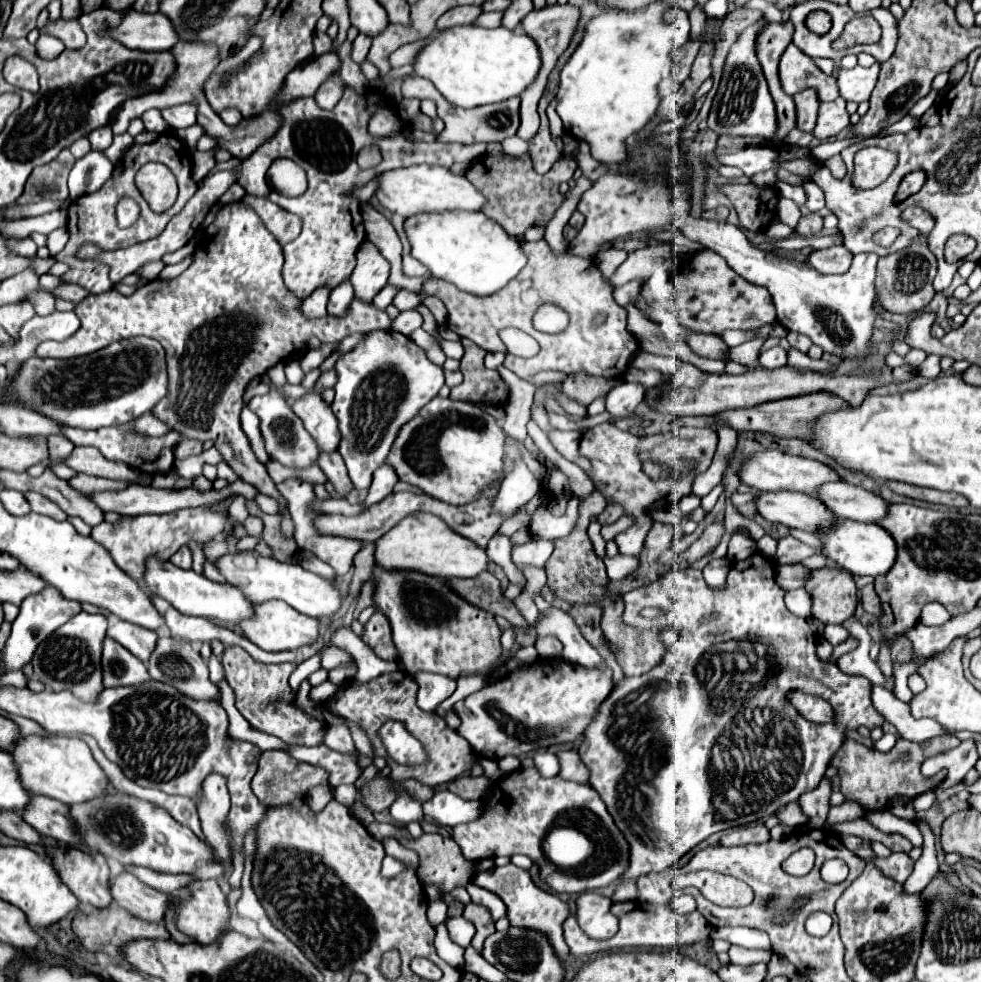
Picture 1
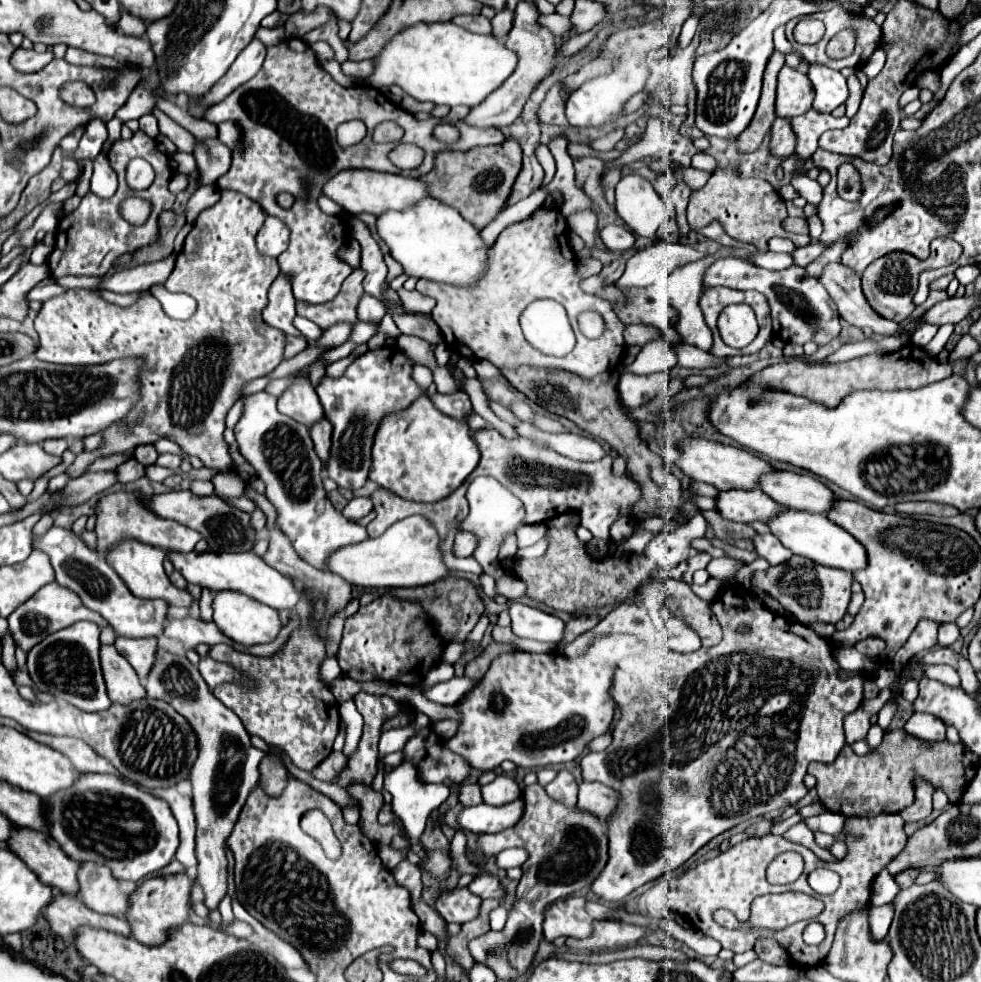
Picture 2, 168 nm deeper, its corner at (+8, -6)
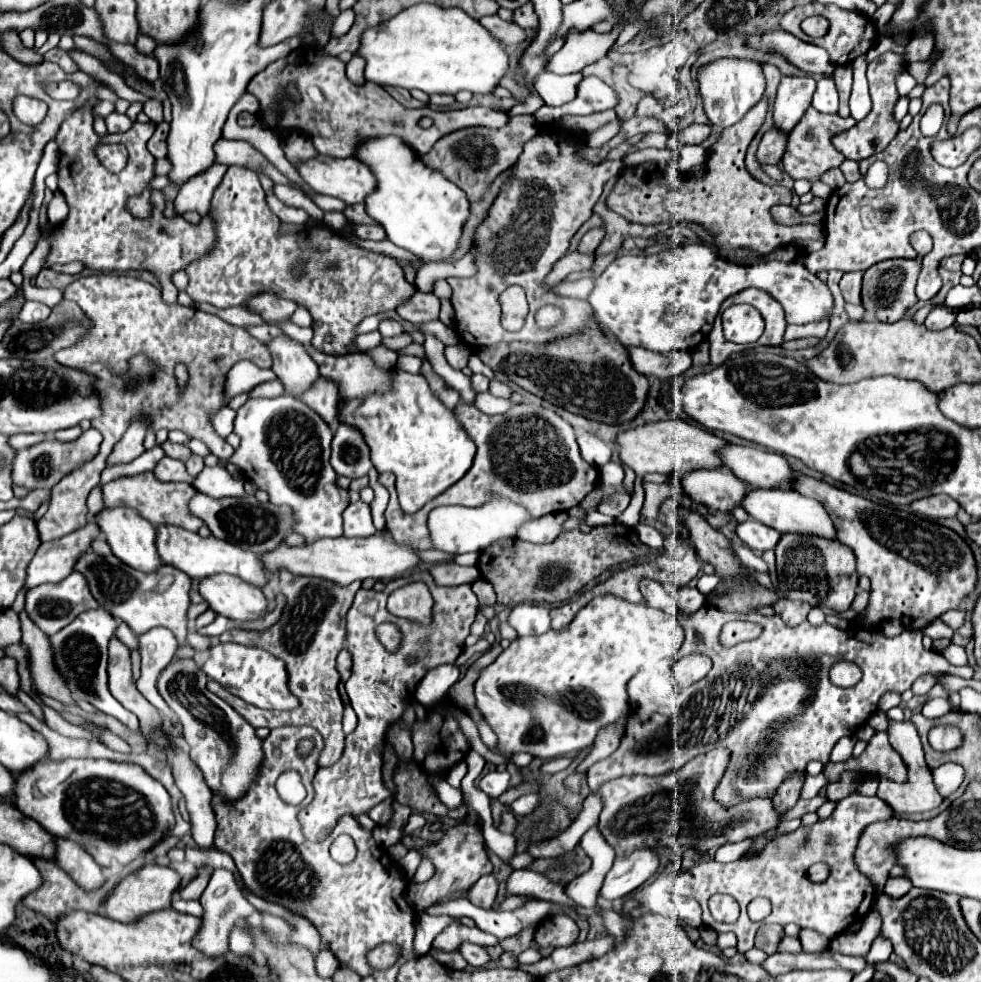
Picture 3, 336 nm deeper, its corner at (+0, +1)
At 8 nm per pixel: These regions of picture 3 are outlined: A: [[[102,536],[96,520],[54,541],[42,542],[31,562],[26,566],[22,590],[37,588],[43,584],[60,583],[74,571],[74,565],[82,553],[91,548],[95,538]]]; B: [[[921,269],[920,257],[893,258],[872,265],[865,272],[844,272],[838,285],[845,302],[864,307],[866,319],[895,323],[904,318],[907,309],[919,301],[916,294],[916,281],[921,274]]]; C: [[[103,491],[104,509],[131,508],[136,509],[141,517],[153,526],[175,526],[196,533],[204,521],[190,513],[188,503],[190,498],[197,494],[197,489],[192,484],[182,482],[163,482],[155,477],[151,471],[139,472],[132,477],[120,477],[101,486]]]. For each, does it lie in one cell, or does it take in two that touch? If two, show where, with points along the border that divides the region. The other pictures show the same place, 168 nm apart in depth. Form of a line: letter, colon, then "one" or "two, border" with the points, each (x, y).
A: one
B: two, border (863, 272), (860, 291), (862, 304)
C: one

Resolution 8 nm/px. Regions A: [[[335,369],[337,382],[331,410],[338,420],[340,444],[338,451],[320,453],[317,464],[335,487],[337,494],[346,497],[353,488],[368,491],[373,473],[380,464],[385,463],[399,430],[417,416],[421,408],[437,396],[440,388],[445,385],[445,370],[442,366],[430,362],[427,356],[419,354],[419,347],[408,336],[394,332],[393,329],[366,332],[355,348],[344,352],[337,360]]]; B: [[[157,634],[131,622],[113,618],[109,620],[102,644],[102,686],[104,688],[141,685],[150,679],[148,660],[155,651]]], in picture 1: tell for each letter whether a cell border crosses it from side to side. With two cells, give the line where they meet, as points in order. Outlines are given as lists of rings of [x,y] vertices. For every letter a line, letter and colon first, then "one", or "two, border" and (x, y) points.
A: two, border (338, 451), (346, 469), (354, 487)
B: two, border (106, 637), (114, 639), (146, 664)

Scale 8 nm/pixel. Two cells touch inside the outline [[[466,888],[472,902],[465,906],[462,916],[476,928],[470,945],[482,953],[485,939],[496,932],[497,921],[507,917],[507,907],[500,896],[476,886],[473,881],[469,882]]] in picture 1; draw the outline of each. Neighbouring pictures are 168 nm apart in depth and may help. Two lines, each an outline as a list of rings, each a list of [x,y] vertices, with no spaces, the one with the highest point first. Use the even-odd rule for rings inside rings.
[[[472,882],[467,884],[467,892],[471,897],[472,903],[479,904],[480,906],[485,906],[489,913],[492,914],[492,919],[495,923],[498,920],[502,920],[507,917],[507,907],[504,906],[503,899],[497,894],[491,892],[490,890],[485,890],[485,888],[480,888]]]
[[[471,902],[463,909],[462,916],[466,920],[469,920],[469,922],[473,924],[473,927],[476,928],[470,945],[473,945],[473,948],[475,948],[477,952],[482,953],[485,939],[496,932],[496,923],[492,919],[492,914],[489,913],[489,910],[487,910],[485,906]]]

